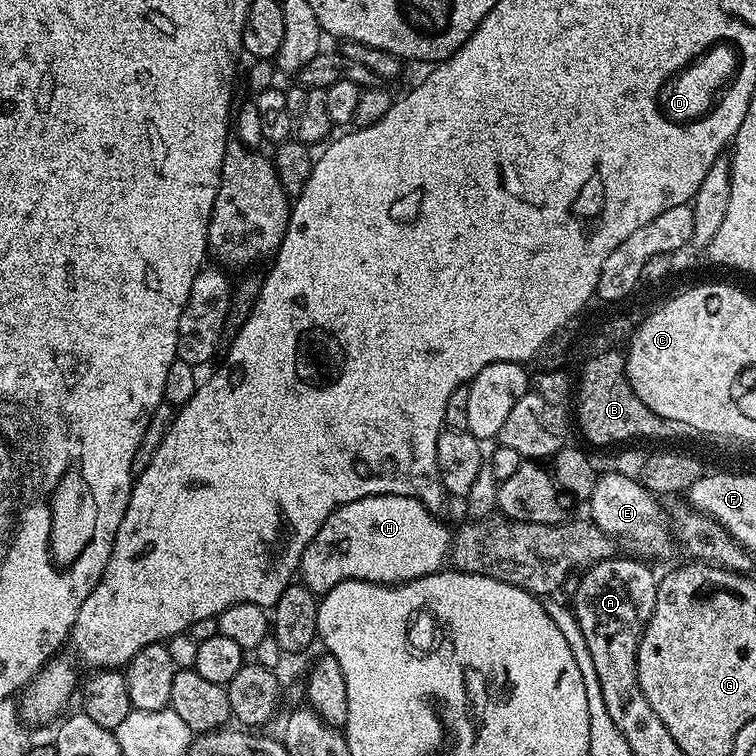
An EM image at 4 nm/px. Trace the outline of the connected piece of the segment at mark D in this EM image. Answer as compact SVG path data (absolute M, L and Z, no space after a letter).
M716 36L716 40L708 40L700 52L692 52L684 64L672 68L672 72L667 72L664 80L660 80L656 96L652 96L656 116L660 116L664 124L672 124L672 128L692 128L692 124L701 124L720 108L720 104L724 104L724 96L736 88L740 72L744 72L744 48L740 48L732 36Z

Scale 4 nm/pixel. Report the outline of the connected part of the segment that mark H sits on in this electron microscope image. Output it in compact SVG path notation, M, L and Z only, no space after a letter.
M367 496L366 498L358 498L354 502L346 502L341 508L335 508L330 514L330 518L326 518L326 522L322 522L322 526L316 529L314 538L306 546L300 559L299 579L310 591L323 594L334 586L338 586L338 582L346 582L347 580L365 580L375 584L405 584L411 580L416 580L419 576L428 576L432 572L439 572L445 567L450 556L450 529L448 530L447 526L438 520L440 519L429 512L428 507L423 502L415 500L412 496Z

